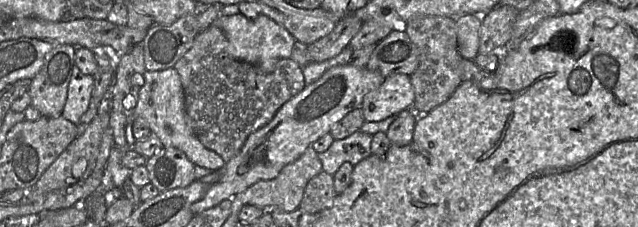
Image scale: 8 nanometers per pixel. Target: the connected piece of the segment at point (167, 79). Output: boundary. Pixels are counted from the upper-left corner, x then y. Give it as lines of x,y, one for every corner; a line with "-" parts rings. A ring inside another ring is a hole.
174,67
162,71
145,71
144,83
138,92
134,118
146,122
164,147
174,147
185,153
195,165
212,171
221,169
225,161
216,152
207,149
195,135
185,108
185,94
180,75

